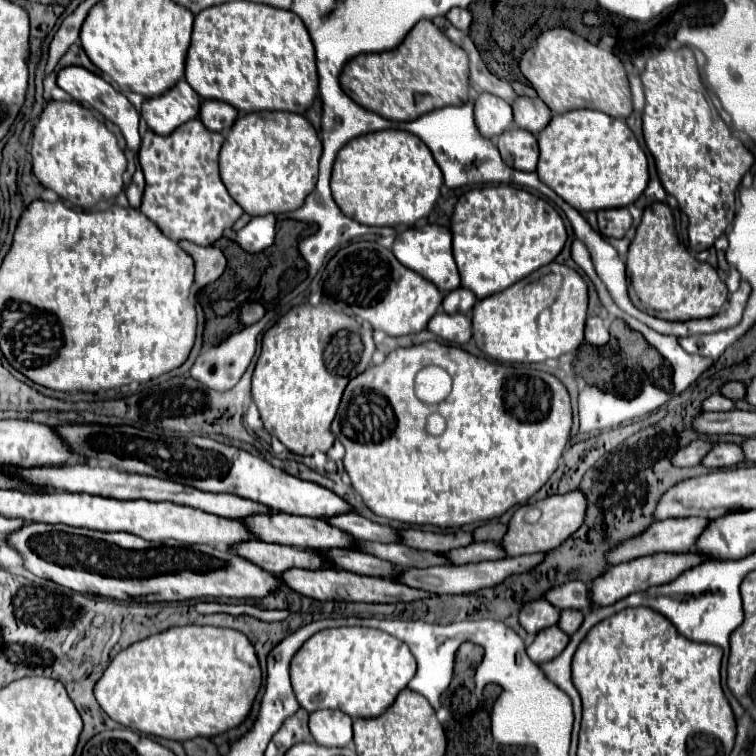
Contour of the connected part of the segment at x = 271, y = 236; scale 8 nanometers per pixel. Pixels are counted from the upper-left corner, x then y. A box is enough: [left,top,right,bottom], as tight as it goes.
[227,214,275,252]

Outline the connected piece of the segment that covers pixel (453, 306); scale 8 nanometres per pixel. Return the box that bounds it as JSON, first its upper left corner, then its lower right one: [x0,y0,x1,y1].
[443,288,477,312]

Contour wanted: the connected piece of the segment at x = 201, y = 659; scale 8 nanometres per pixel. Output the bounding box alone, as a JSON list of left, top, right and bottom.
[95,624,261,742]

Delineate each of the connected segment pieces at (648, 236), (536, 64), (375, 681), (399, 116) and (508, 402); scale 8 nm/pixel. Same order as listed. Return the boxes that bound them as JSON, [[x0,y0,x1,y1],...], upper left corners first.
[[627,202,727,320],[519,28,633,120],[291,626,417,718],[339,20,467,120],[331,342,571,528]]

